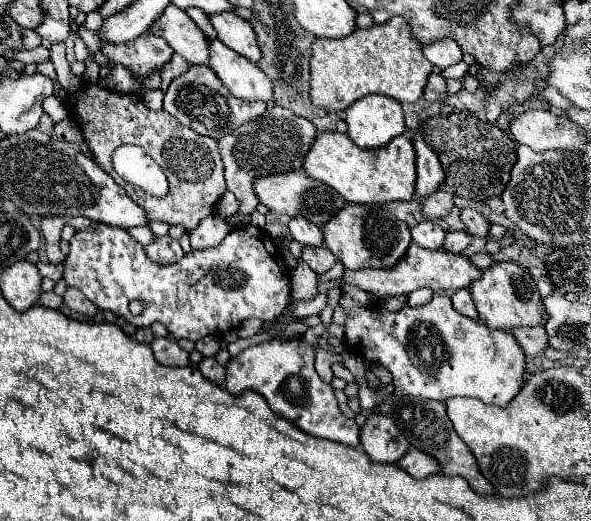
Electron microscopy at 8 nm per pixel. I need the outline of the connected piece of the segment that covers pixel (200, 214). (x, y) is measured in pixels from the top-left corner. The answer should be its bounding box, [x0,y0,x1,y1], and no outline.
[66,83,226,231]

